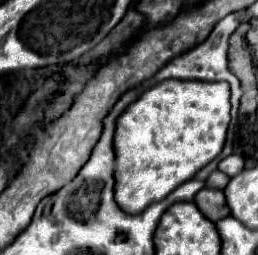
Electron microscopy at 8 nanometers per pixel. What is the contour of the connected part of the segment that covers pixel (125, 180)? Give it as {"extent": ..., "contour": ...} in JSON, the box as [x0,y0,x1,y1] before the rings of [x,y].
{"extent":[116,80,228,214],"contour":[[[162,80],[144,90],[116,120],[116,204],[128,214],[140,214],[148,204],[166,198],[220,154],[228,122],[228,82]]]}

